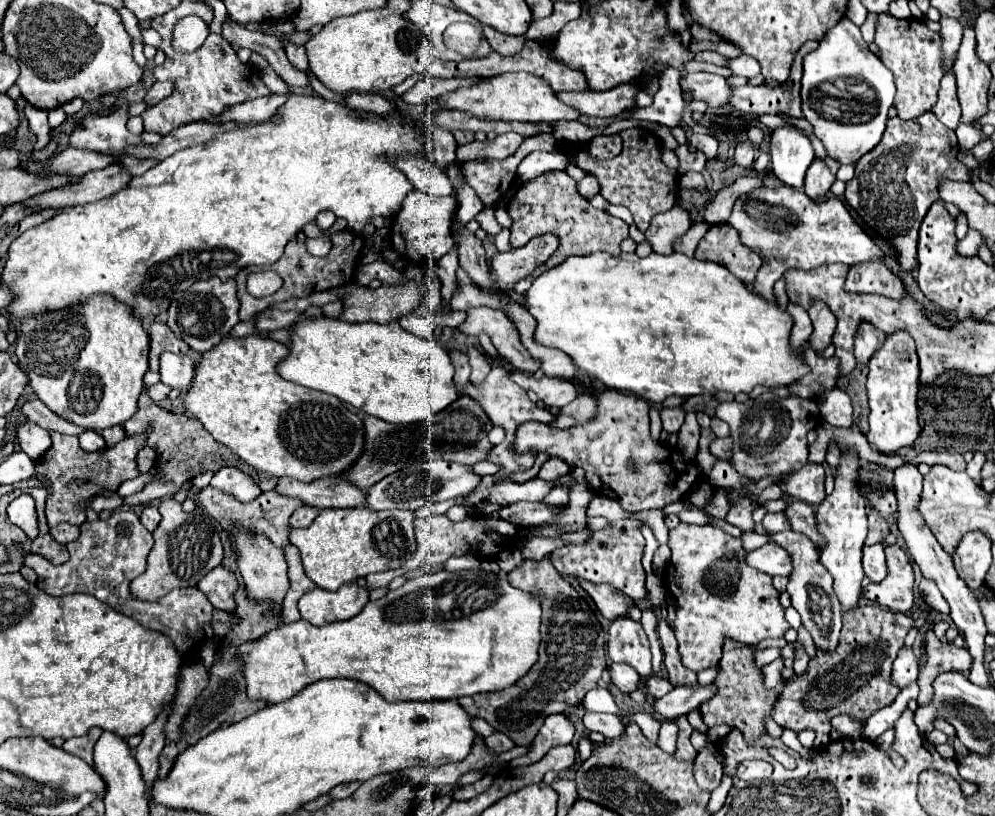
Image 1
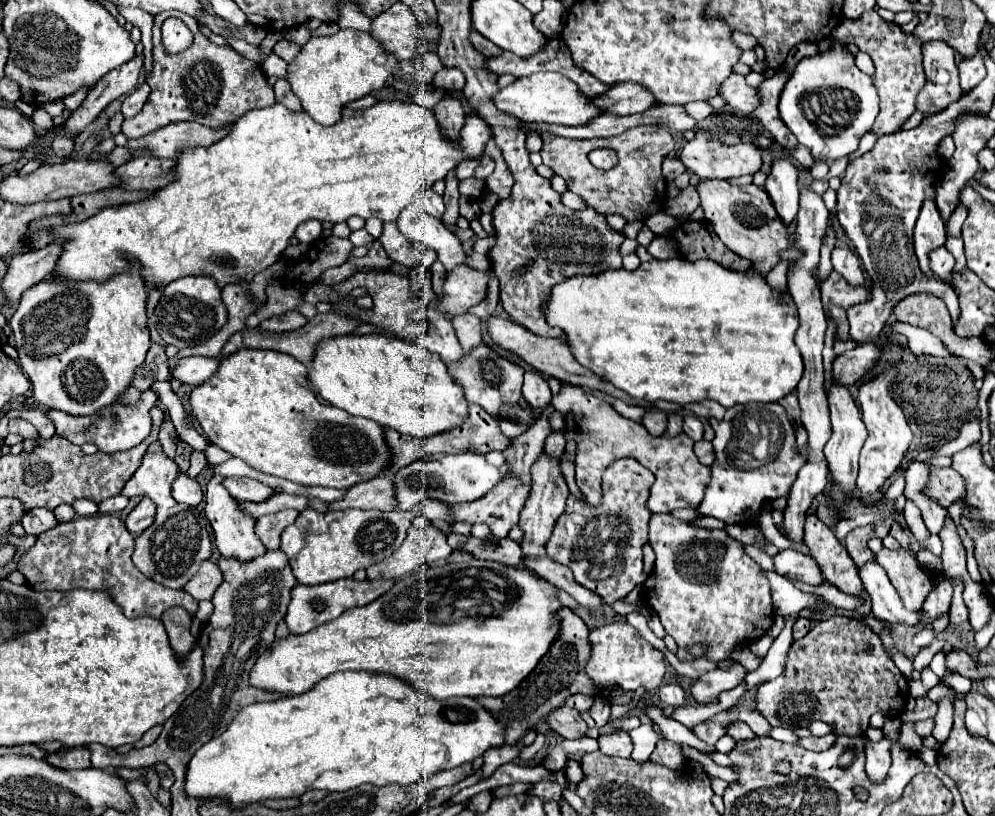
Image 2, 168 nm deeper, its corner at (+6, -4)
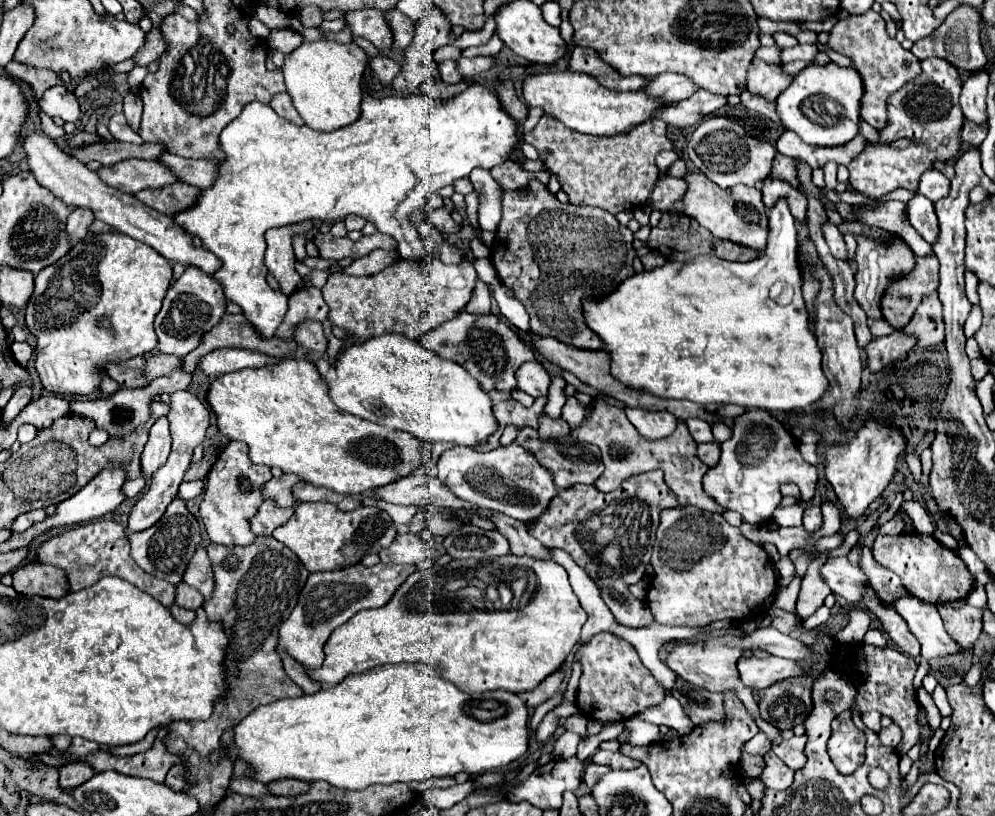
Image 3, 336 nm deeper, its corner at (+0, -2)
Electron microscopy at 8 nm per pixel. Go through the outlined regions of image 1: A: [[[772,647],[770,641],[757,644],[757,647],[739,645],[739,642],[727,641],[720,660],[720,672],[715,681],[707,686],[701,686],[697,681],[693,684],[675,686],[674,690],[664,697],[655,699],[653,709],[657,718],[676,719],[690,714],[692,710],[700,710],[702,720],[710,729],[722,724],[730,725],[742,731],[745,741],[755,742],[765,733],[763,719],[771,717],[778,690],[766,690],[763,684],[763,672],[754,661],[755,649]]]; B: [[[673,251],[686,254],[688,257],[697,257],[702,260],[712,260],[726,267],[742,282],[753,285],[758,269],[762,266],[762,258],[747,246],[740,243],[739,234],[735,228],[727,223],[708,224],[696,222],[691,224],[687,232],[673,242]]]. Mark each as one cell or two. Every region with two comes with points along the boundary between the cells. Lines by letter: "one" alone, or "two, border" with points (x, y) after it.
A: two, border (715, 681), (716, 692), (699, 708)
B: two, border (710, 224), (697, 243), (694, 251), (695, 256)

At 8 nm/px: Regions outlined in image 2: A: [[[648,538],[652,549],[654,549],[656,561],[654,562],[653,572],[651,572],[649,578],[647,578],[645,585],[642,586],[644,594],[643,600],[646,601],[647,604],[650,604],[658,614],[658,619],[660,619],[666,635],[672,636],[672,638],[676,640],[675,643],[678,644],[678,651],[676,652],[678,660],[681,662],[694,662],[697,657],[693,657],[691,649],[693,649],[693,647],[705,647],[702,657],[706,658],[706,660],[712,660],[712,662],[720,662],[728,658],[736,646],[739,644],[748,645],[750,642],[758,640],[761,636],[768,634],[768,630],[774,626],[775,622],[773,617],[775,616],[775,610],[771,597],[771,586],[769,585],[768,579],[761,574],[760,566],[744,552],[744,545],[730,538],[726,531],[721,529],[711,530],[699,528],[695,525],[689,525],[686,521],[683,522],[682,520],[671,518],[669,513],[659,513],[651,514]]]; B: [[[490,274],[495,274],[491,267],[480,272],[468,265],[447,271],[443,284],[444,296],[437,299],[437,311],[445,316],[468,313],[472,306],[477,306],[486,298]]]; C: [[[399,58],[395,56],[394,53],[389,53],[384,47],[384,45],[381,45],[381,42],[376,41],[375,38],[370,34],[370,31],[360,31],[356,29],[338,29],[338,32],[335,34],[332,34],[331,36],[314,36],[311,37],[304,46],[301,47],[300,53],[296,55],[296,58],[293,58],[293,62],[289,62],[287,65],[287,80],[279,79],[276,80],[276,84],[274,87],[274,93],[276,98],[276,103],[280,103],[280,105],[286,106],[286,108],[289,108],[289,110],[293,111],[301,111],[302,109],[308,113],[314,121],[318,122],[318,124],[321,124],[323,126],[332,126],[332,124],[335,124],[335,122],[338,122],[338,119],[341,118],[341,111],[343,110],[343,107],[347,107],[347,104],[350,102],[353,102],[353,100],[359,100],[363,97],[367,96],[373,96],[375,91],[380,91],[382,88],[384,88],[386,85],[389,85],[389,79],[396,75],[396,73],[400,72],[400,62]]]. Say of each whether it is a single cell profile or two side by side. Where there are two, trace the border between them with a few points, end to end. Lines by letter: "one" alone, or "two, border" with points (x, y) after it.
A: one
B: one
C: two, border (287, 80), (292, 92), (301, 101), (302, 108)

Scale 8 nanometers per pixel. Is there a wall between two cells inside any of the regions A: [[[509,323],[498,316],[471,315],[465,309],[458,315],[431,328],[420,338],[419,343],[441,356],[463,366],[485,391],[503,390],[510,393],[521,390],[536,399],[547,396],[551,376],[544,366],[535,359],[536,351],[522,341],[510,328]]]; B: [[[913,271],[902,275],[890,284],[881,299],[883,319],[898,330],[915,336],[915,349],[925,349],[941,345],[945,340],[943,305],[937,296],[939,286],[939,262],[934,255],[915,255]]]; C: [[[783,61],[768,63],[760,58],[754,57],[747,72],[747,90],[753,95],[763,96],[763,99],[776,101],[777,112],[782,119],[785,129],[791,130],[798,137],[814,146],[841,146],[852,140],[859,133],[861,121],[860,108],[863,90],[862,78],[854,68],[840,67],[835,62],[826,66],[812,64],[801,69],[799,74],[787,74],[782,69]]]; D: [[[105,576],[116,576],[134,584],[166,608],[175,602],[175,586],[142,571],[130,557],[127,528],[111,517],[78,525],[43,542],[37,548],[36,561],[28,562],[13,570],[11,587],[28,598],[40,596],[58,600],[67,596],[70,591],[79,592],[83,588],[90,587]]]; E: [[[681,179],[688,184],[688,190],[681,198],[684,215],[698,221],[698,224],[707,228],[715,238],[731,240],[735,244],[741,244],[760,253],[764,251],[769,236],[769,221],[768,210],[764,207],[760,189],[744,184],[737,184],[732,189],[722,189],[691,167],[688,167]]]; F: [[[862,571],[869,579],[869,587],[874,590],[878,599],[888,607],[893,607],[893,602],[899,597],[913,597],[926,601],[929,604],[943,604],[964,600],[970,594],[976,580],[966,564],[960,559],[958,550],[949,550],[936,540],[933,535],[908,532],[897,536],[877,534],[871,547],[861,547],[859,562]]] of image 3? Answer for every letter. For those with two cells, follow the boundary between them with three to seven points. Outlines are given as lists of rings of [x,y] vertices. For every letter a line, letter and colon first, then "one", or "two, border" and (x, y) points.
A: two, border (535, 359), (522, 363), (515, 371), (514, 376), (517, 387)
B: two, border (936, 293), (931, 291), (920, 300), (903, 329)
C: two, border (795, 75), (793, 80), (776, 97), (776, 100)
D: two, border (36, 560), (61, 567), (66, 574), (71, 590)
E: one
F: two, border (871, 547), (873, 559), (891, 570), (899, 578), (903, 587), (910, 595)

